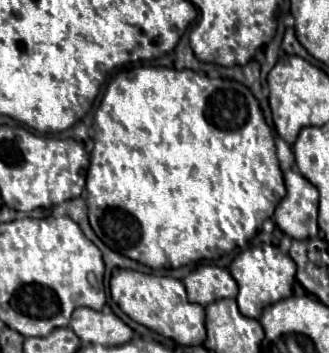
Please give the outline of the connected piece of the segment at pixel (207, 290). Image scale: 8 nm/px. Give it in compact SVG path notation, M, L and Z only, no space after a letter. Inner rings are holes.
M212 264L198 266L182 282L188 292L188 300L200 306L208 306L210 302L222 298L234 298L238 294L238 284L230 272Z

